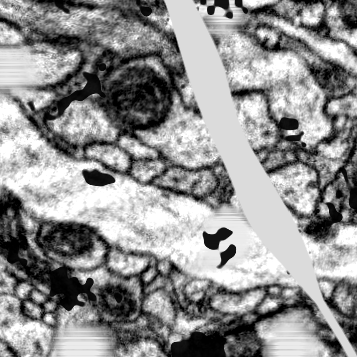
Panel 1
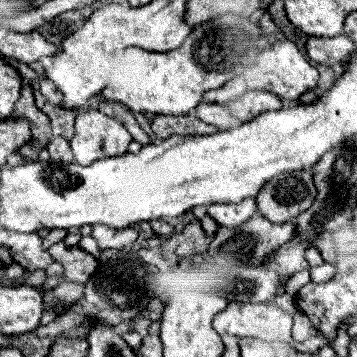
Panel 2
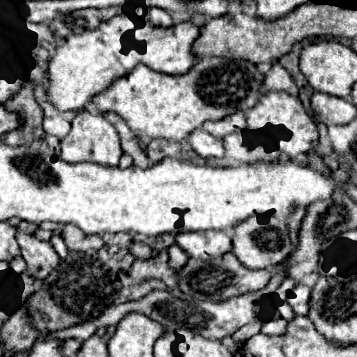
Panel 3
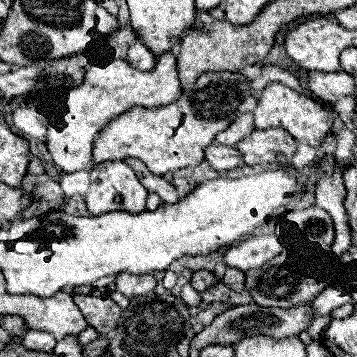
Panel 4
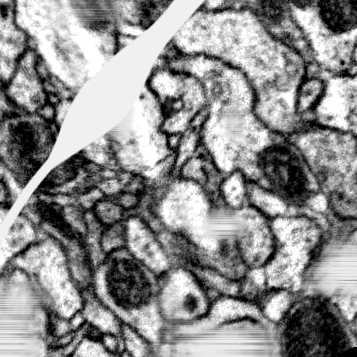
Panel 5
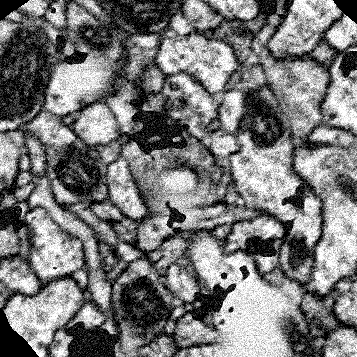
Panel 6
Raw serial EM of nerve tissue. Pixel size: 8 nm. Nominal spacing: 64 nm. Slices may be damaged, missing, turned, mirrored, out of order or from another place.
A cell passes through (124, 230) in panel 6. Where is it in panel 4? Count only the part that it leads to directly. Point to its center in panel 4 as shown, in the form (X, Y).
(202, 280)

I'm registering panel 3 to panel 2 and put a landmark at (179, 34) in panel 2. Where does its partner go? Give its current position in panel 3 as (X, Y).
(194, 59)

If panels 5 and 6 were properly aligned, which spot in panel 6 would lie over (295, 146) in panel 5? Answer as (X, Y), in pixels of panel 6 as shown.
(290, 117)

